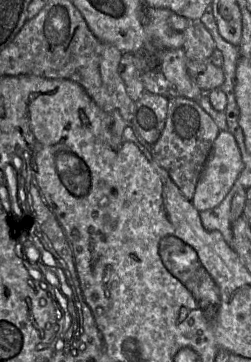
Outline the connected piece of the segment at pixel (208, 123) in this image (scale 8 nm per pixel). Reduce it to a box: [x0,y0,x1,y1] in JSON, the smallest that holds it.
[151,97,220,201]

